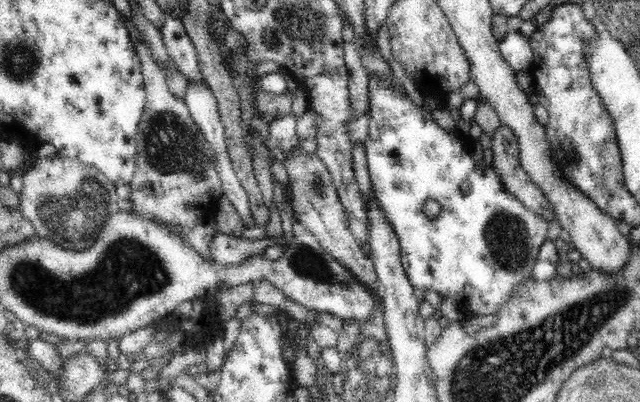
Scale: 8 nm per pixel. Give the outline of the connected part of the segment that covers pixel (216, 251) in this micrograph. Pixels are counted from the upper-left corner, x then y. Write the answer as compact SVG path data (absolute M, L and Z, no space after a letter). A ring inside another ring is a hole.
M217 230L210 241L209 253L214 261L228 268L248 260L251 256L263 254L267 247L273 245L282 246L283 242L273 242L268 238L252 241Z

